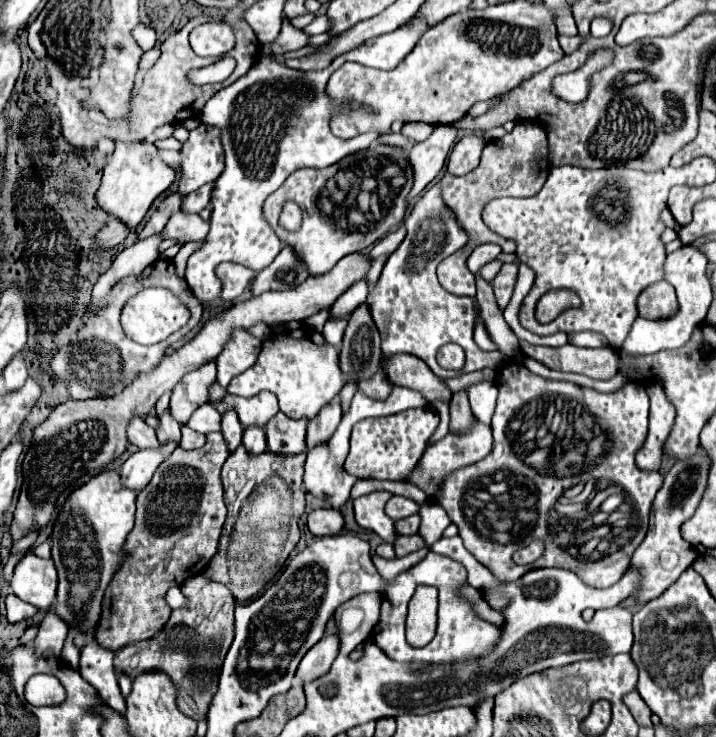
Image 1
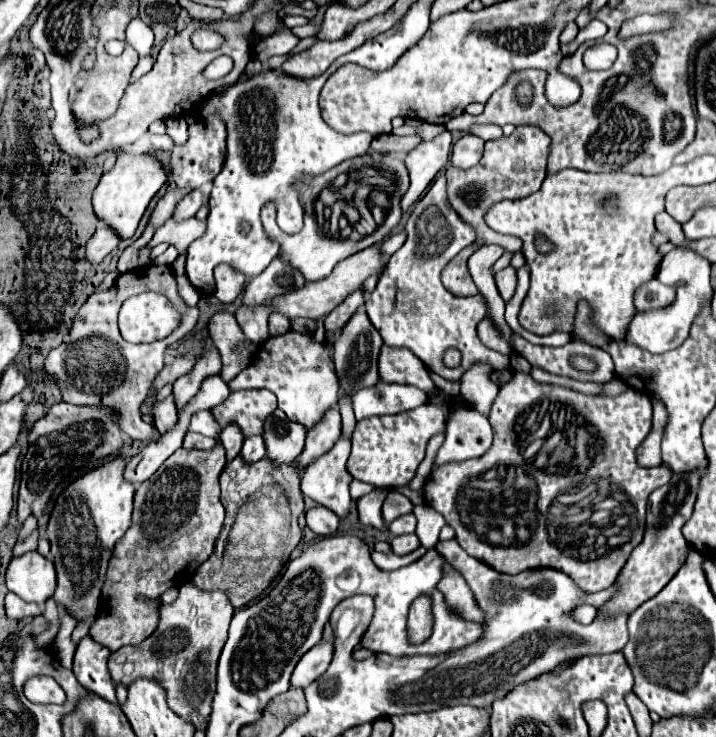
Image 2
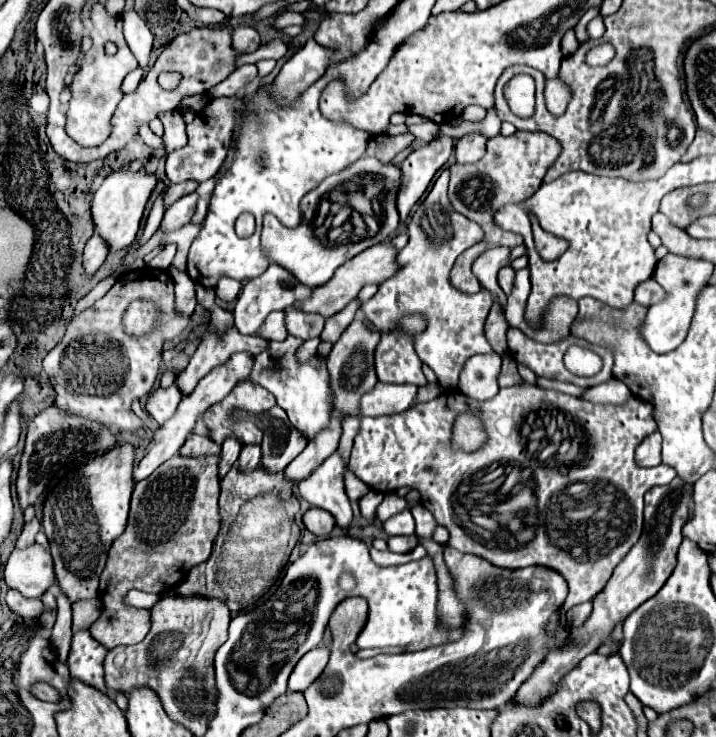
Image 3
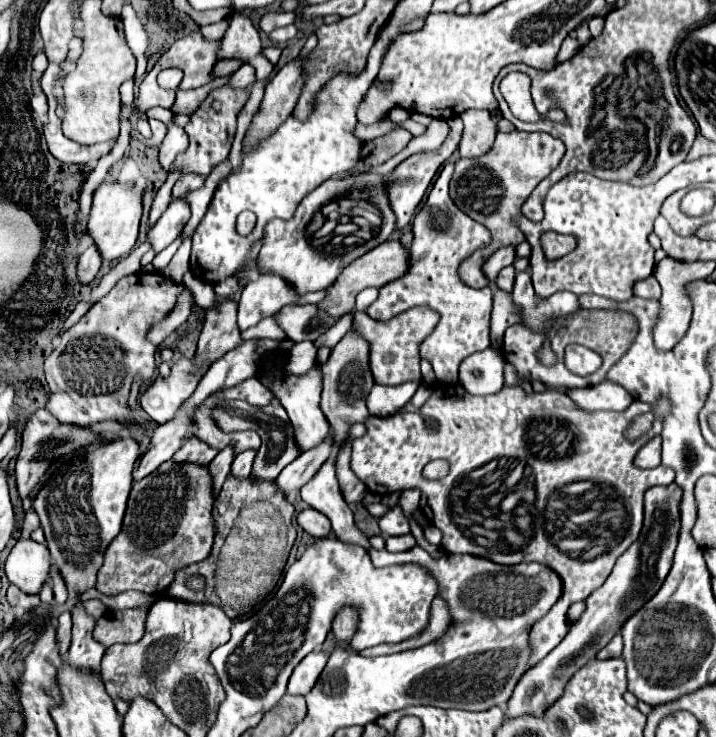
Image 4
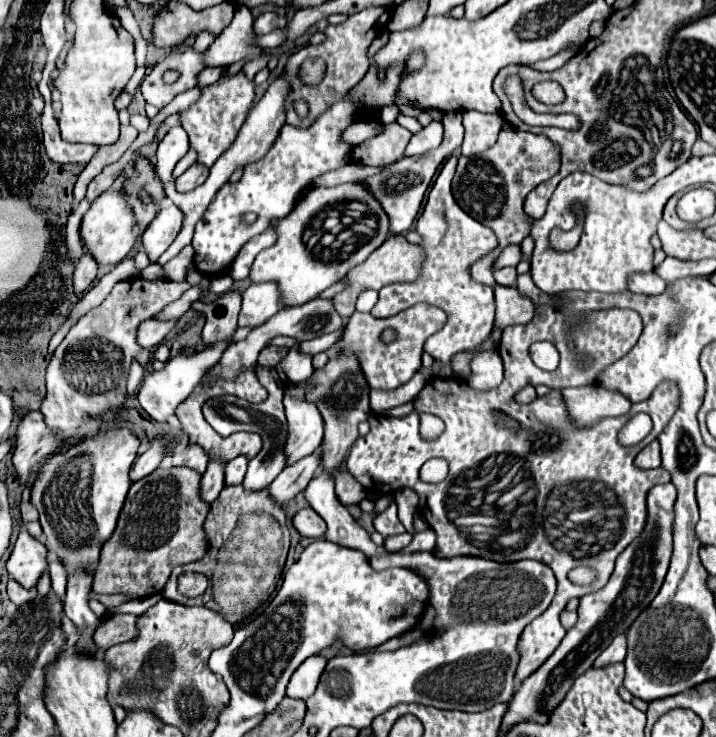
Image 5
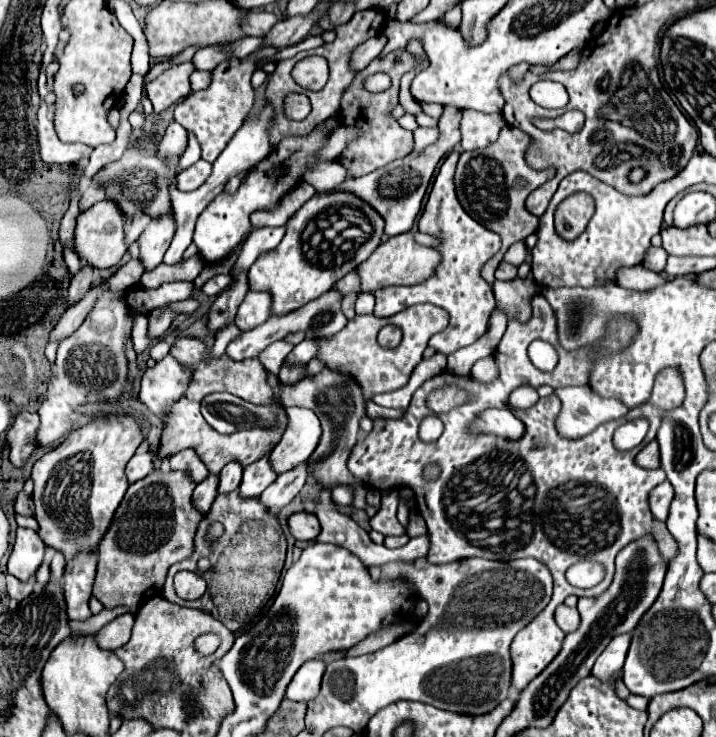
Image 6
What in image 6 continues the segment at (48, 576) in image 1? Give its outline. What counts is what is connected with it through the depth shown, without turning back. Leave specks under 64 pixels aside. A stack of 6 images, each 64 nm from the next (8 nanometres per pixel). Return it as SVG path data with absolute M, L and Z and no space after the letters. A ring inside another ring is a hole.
M30 528L16 530L16 542L8 558L8 572L20 580L28 580L36 574L44 558L44 542Z

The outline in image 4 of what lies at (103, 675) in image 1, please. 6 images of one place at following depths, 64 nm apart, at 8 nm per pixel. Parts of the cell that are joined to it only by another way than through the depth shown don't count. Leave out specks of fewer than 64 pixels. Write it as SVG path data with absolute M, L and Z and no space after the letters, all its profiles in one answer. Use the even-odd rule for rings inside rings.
M80 600L70 608L70 614L74 628L72 628L72 646L68 652L68 664L82 670L98 670L106 648L92 638L96 618L84 610Z

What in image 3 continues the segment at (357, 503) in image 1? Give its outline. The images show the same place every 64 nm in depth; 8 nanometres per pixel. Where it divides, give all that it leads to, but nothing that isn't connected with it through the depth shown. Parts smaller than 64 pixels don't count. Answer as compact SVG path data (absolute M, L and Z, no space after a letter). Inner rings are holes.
M370 490L362 500L360 500L360 510L362 510L362 516L366 520L374 520L374 512L376 512L376 506L382 502L382 494L380 492L374 492Z

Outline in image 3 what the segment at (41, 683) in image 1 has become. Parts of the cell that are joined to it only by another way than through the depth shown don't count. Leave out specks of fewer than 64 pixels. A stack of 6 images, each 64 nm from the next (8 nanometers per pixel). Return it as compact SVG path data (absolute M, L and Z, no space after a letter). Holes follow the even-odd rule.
M48 684L32 686L32 694L36 698L40 698L40 700L46 700L46 702L56 702L58 700L58 692L52 686L48 686Z

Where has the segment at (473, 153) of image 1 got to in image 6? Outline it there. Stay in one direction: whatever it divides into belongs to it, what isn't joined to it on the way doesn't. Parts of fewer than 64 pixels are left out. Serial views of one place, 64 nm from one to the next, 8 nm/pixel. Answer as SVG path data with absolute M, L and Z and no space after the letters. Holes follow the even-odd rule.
M464 110L462 122L460 122L460 134L462 134L462 148L464 150L476 150L492 144L498 136L498 132L506 125L501 113L481 113L475 110Z

